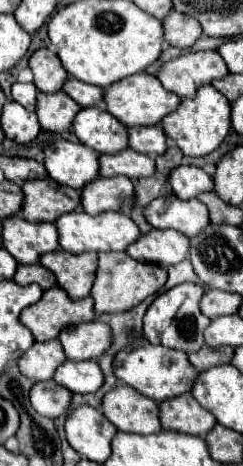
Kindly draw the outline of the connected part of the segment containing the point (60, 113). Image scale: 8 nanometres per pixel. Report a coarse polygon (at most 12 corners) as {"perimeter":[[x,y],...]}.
{"perimeter":[[63,91],[37,93],[37,119],[63,133],[81,107]]}

